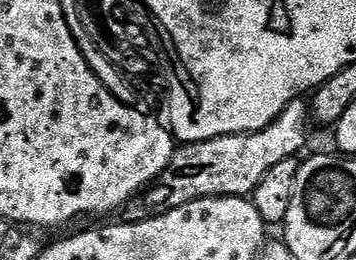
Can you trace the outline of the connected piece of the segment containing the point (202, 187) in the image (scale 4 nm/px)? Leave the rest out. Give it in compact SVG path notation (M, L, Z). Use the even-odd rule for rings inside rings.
M306 101L290 102L277 120L252 134L230 134L210 138L204 142L180 145L171 158L167 171L156 178L138 196L131 199L125 210L128 222L140 222L153 216L161 216L181 204L189 204L198 198L242 198L250 196L257 188L261 176L280 160L294 158L307 142L309 106Z

